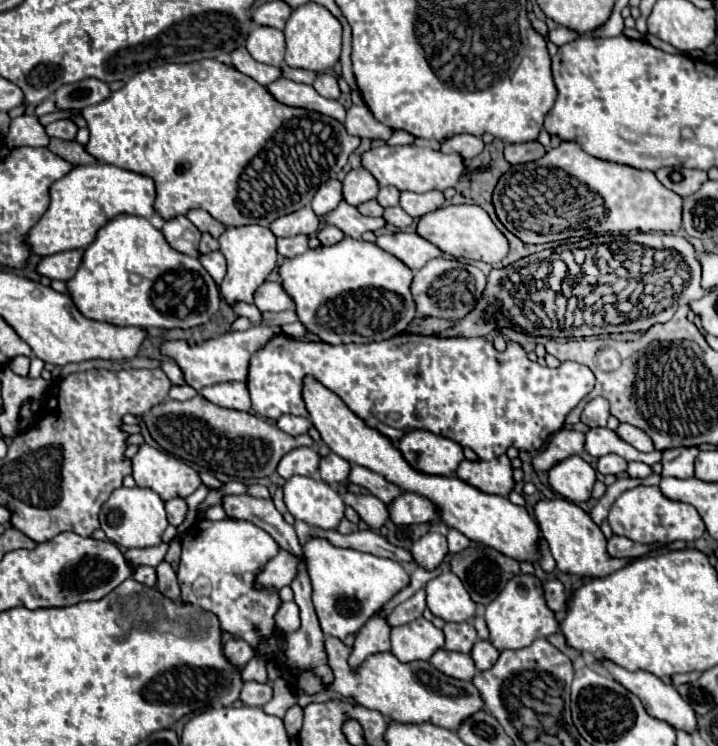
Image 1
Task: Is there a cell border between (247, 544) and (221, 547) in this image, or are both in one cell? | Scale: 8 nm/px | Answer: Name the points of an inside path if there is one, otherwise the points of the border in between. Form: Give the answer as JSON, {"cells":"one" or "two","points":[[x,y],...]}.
{"cells":"one","points":[[239,551]]}

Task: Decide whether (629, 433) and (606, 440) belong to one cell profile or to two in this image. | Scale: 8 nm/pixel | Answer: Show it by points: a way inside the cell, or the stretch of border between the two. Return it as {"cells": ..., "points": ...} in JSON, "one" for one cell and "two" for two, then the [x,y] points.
{"cells":"two","points":[[616,431],[626,443],[630,443],[632,447],[642,451],[642,453],[649,453],[654,451],[655,448]]}

